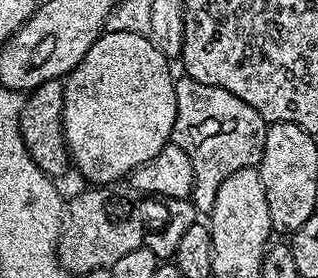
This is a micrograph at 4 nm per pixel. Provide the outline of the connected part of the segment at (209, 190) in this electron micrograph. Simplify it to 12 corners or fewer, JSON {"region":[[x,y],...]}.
{"region":[[175,79],[171,142],[210,216],[229,173],[258,167],[268,122],[217,85]]}

